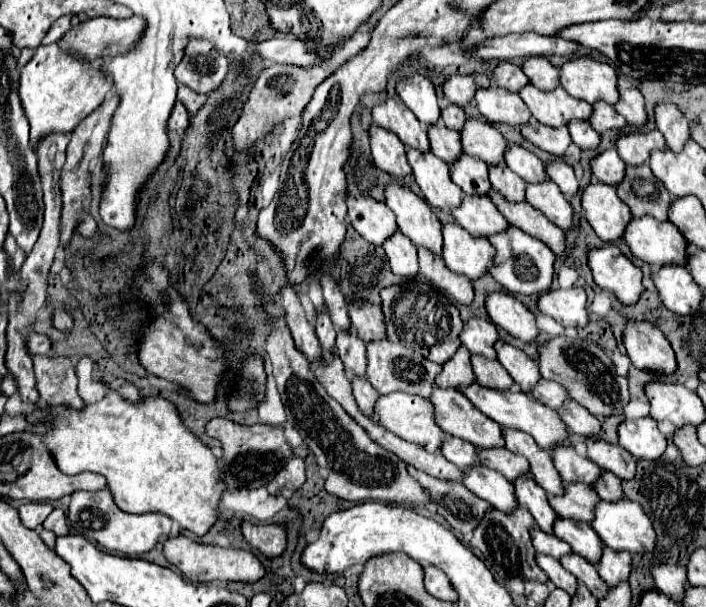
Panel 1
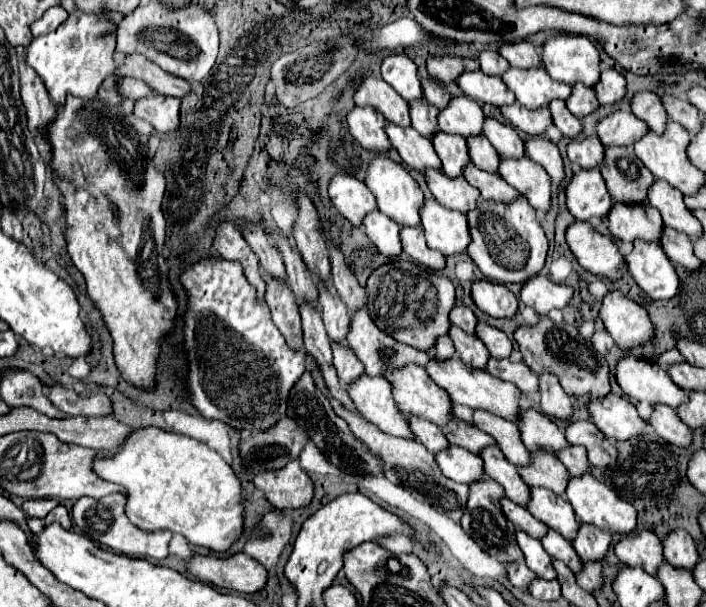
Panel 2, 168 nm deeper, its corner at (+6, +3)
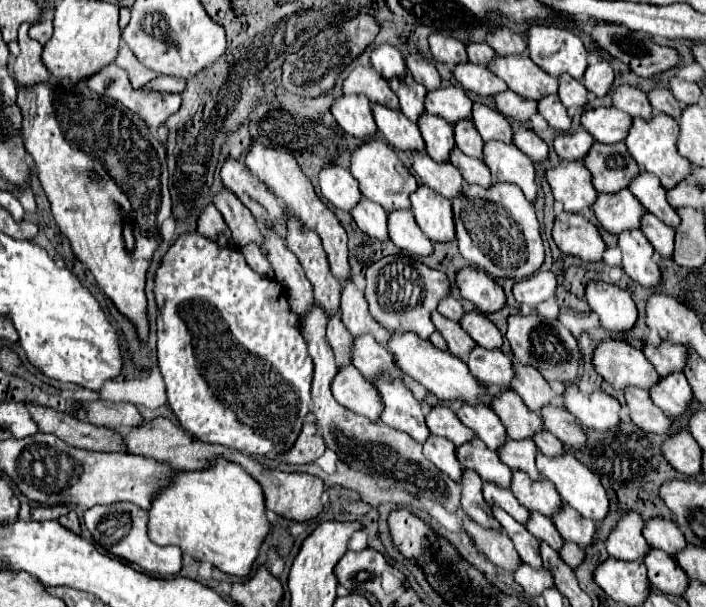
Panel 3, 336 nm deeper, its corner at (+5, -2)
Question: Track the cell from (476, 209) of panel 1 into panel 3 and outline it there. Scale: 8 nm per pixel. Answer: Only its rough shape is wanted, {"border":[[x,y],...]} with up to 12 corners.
{"border":[[414,152],[412,166],[422,184],[448,200],[464,188],[450,162],[438,164]]}

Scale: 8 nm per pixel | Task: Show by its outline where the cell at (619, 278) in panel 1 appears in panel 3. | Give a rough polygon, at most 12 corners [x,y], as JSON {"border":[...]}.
{"border":[[558,214],[552,238],[564,254],[600,262],[606,244],[582,214]]}

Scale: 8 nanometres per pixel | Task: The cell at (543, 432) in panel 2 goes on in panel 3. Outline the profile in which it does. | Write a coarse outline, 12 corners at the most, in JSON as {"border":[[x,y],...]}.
{"border":[[502,390],[492,410],[512,440],[544,430],[514,390]]}

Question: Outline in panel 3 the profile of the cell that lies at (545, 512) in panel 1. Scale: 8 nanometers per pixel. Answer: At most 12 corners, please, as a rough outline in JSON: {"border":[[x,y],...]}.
{"border":[[470,440],[458,448],[458,460],[484,482],[510,488],[512,470],[500,456]]}

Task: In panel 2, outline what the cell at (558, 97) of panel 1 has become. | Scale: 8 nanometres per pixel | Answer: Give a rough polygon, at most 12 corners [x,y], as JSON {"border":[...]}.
{"border":[[539,65],[509,67],[505,85],[523,107],[567,99],[571,87]]}

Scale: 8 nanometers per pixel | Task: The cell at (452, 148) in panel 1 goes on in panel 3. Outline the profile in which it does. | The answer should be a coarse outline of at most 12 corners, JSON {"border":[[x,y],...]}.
{"border":[[412,76],[390,82],[410,122],[426,112],[426,88]]}

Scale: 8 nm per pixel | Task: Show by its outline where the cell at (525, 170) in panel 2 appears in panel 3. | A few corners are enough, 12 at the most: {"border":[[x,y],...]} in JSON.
{"border":[[484,144],[484,162],[494,182],[538,194],[534,162],[516,146]]}

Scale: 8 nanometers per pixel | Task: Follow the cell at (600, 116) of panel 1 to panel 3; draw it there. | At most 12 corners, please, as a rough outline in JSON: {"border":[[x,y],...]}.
{"border":[[564,74],[558,96],[568,110],[588,104],[588,90],[580,80]]}

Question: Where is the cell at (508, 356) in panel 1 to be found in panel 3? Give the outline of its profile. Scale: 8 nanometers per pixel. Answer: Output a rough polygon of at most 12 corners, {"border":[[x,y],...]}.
{"border":[[480,312],[460,326],[486,350],[502,346],[500,330]]}

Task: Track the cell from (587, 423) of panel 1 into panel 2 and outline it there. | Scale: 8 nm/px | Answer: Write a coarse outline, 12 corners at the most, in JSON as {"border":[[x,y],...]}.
{"border":[[539,375],[541,411],[549,417],[571,419],[571,397],[555,375]]}

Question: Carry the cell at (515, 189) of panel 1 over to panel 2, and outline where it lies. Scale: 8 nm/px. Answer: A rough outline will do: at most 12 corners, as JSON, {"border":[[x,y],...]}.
{"border":[[469,135],[469,157],[497,173],[499,153],[483,135]]}

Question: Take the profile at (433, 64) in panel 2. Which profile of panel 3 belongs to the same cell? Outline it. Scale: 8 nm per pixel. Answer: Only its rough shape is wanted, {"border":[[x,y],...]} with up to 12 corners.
{"border":[[432,34],[430,52],[440,64],[468,62],[464,44]]}

